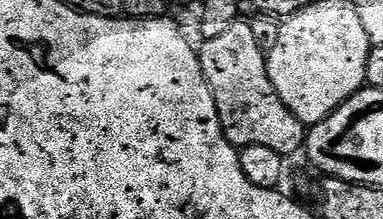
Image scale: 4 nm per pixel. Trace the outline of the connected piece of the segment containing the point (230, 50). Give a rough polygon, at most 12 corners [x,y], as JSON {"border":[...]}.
{"border":[[250,21],[198,47],[237,148],[300,153],[305,127],[277,96]]}

